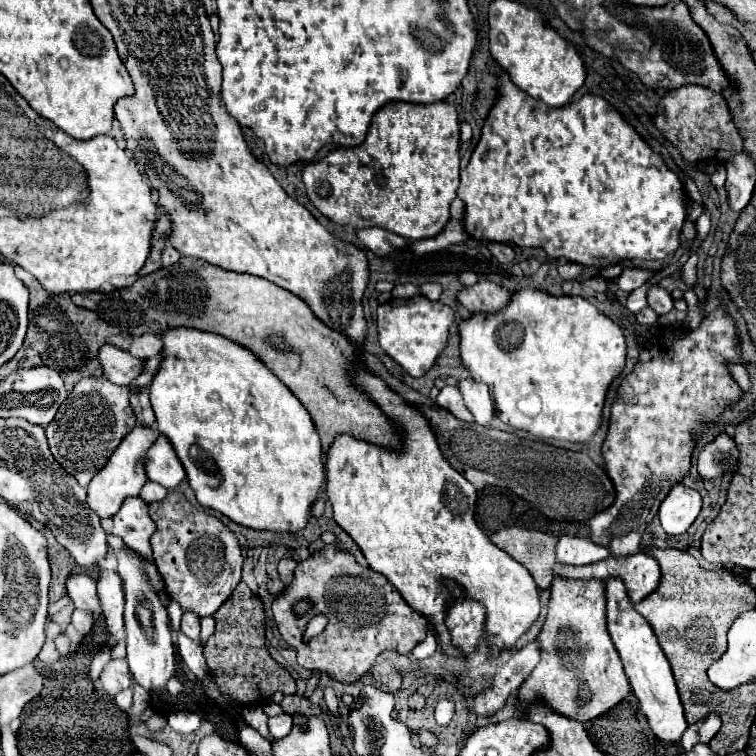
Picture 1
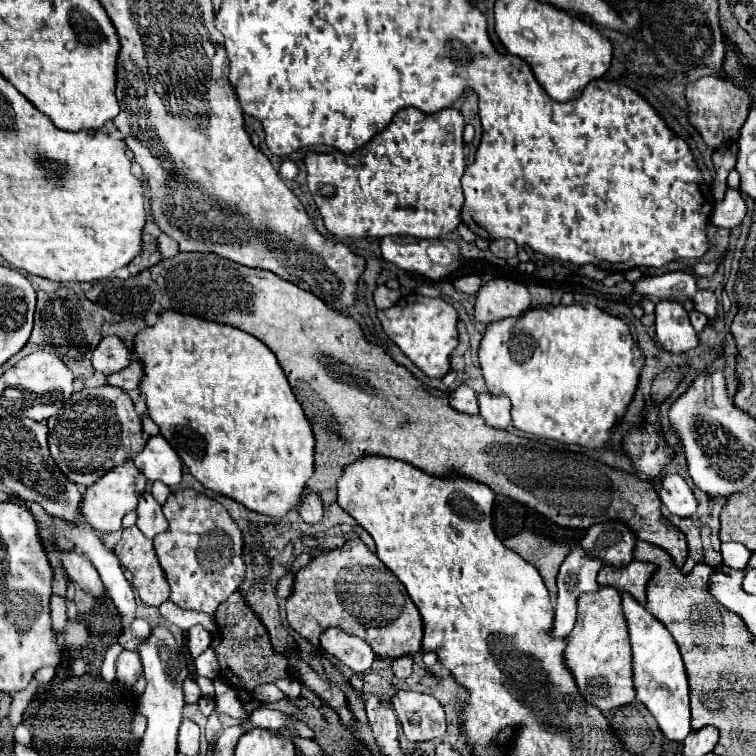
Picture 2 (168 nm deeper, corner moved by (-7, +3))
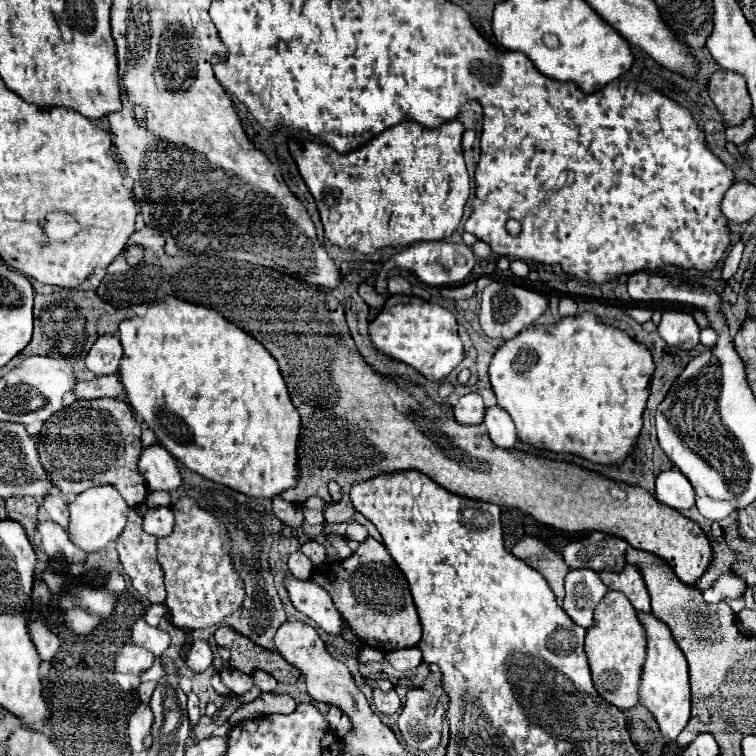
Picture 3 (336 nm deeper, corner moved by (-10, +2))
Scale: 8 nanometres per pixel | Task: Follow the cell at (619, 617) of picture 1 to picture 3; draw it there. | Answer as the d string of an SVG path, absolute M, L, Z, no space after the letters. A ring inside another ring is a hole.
M638 612L638 618L648 634L648 658L642 670L640 682L640 702L652 712L656 718L660 732L668 740L676 740L682 728L688 724L690 718L690 684L688 684L688 662L672 638L670 628L654 618L652 614Z

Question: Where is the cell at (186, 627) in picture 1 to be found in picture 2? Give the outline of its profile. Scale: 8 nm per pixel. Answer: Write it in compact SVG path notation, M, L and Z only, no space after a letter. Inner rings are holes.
M195 625L187 631L187 645L189 645L189 651L193 657L199 657L209 645L211 645L213 637L207 629L203 629L201 625Z

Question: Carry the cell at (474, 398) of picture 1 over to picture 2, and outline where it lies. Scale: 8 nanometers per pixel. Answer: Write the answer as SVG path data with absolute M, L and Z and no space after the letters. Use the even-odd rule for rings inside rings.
M485 391L485 393L479 393L477 399L479 399L481 417L487 421L487 425L505 429L511 423L509 401L503 395L493 395L493 393Z

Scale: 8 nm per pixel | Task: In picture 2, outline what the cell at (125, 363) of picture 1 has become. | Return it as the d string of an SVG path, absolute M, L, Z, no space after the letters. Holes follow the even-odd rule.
M103 337L93 351L93 367L103 375L113 375L131 363L131 347L127 347L119 337Z

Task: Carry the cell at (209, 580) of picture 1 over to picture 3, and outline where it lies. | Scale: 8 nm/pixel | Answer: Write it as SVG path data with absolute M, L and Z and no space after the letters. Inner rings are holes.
M180 498L172 512L176 516L174 532L166 538L158 540L158 562L164 570L164 582L166 582L166 606L170 610L172 622L178 628L212 628L218 626L226 616L236 612L244 600L244 584L234 570L232 558L230 558L230 538L226 534L226 528L220 520L216 520L212 514L202 510L192 498Z

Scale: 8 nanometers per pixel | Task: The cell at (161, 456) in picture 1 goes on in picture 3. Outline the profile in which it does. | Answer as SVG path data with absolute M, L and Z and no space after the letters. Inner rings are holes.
M160 446L144 448L138 460L138 472L142 474L148 490L176 490L180 486L180 472L176 460Z

